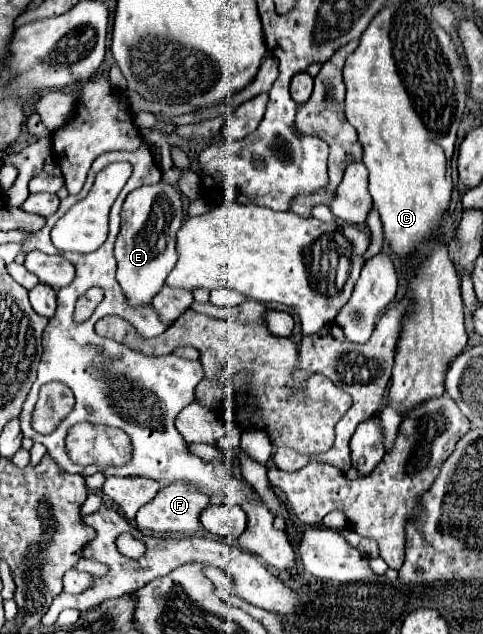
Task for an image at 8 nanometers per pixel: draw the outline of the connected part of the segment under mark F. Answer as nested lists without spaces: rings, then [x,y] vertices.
[[[174,481],[168,487],[162,487],[158,491],[158,495],[142,505],[136,513],[136,525],[140,531],[154,531],[154,533],[184,533],[184,535],[194,535],[200,531],[200,513],[208,507],[210,497],[202,491],[198,491],[198,487],[192,487],[186,481]]]

